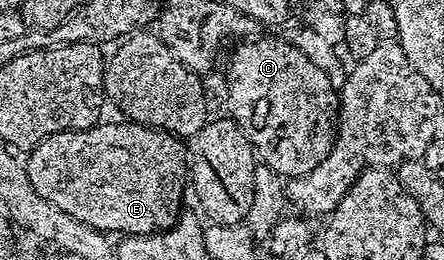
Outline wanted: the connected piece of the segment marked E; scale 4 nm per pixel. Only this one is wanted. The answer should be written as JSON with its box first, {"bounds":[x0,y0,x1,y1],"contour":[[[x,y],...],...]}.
{"bounds":[24,120,188,236],"contour":[[[129,120],[106,121],[99,121],[97,126],[87,130],[56,132],[56,136],[48,136],[48,140],[44,140],[36,149],[29,151],[27,158],[30,159],[25,159],[24,165],[28,172],[28,180],[32,180],[32,188],[36,188],[36,192],[40,192],[40,196],[44,196],[44,200],[52,200],[52,204],[56,204],[56,208],[60,208],[77,218],[77,220],[83,221],[84,224],[88,224],[92,228],[101,230],[110,236],[115,236],[114,234],[141,236],[143,234],[157,234],[167,230],[178,221],[184,210],[184,207],[182,207],[182,189],[187,189],[188,186],[188,150],[183,139],[178,138],[175,134],[157,130],[154,126],[142,126],[139,122]]]}

